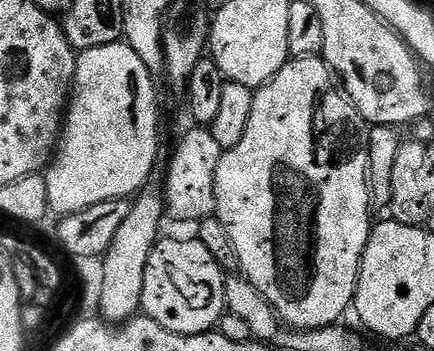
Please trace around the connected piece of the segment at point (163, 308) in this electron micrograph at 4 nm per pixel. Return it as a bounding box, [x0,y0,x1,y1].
[140,238,225,335]

